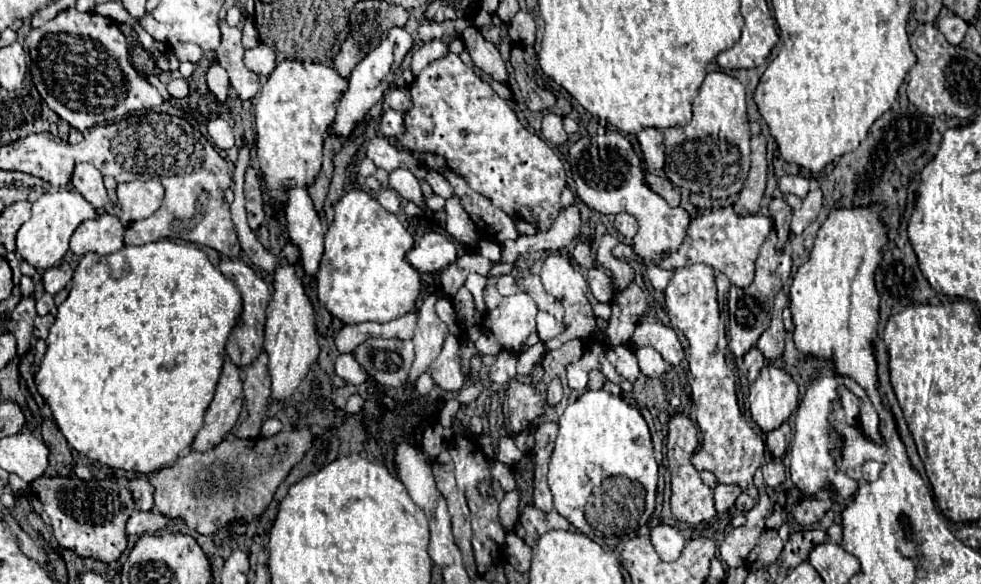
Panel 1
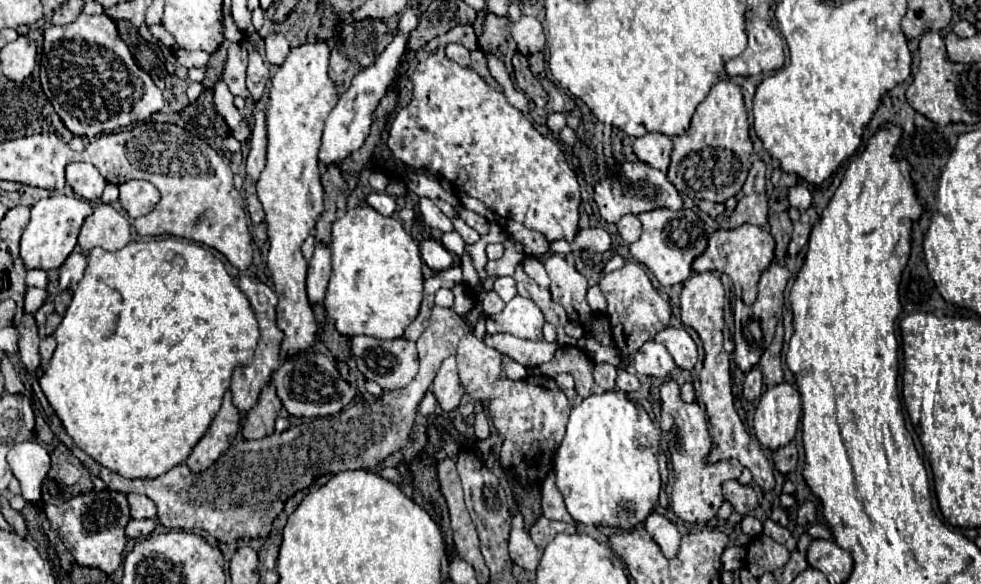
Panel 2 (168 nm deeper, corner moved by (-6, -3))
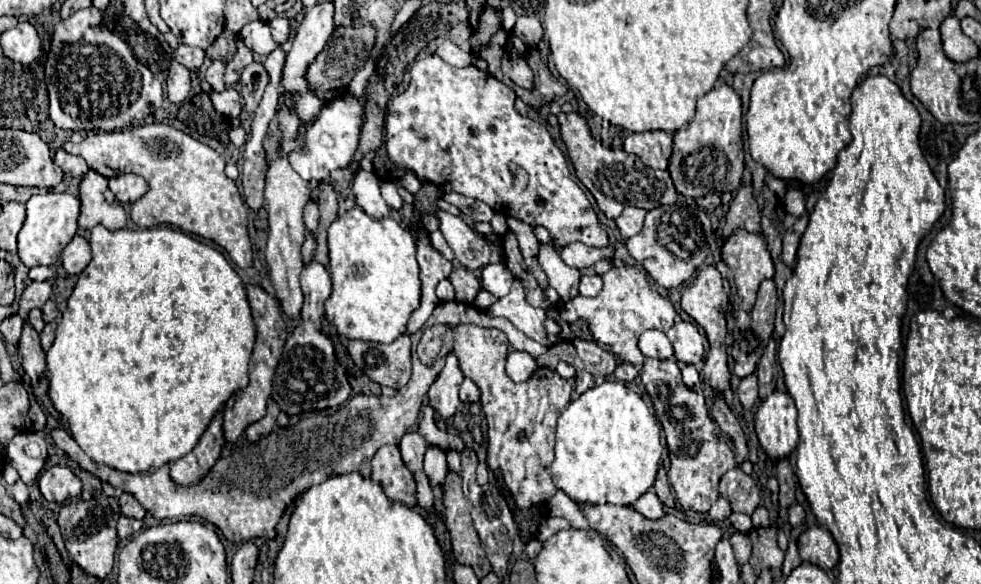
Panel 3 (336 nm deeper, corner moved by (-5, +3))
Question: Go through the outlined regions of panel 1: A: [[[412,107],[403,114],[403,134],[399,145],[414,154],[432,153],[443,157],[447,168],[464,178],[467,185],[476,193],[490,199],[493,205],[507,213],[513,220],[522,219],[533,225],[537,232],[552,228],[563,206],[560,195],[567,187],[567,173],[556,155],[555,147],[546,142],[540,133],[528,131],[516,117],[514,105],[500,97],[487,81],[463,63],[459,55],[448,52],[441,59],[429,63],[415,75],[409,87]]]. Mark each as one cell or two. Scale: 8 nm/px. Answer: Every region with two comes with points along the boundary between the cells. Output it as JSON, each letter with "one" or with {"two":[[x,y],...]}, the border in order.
{"A":"one"}

